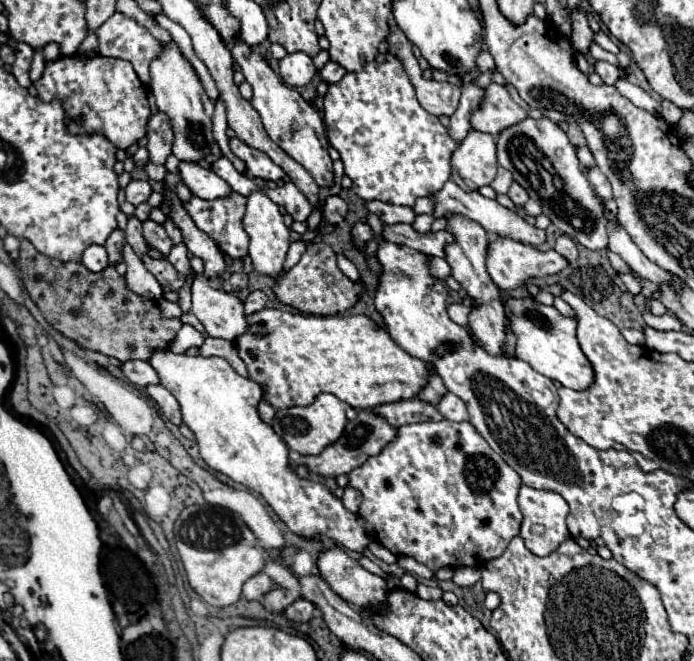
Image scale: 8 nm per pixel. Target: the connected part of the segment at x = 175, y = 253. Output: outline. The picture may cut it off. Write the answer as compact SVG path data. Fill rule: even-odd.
M177 244L177 246L173 246L171 248L171 252L169 252L169 256L167 256L167 260L181 272L181 274L189 274L189 270L191 270L191 266L189 266L189 256L187 256L187 248L183 246L183 244Z

